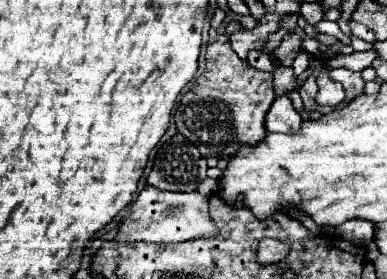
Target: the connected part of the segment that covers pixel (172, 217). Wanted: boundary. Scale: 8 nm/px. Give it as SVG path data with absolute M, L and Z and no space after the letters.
M147 185L137 201L131 205L129 219L123 219L117 241L155 241L155 243L179 243L197 237L215 235L215 225L207 211L207 197L201 193L171 193L159 191L157 187Z

